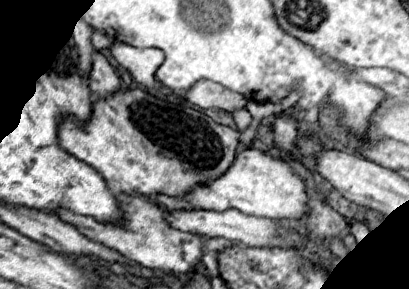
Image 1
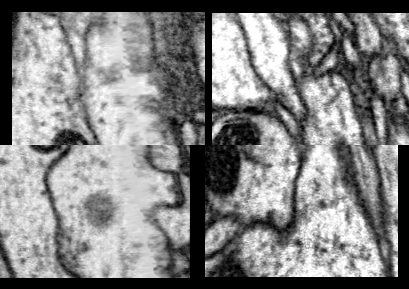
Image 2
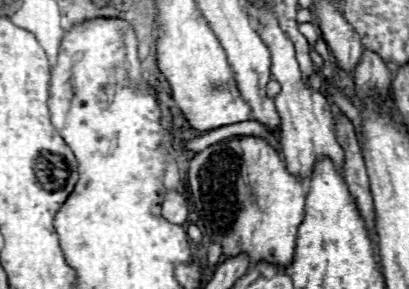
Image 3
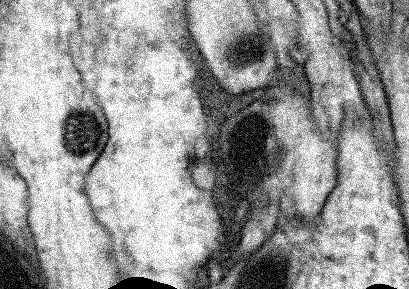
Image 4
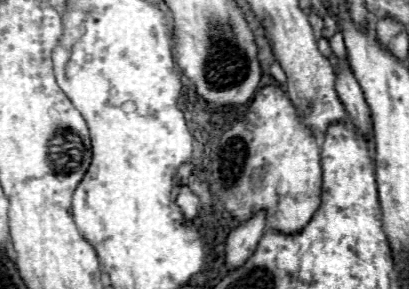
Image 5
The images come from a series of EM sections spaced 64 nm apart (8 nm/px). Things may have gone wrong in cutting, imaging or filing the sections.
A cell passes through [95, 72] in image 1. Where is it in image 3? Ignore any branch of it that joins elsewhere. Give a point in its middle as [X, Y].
[231, 270]

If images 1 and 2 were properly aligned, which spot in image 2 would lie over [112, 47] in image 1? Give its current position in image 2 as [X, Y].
[180, 254]

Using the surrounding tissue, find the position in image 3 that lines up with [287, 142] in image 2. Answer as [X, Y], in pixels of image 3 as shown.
[271, 168]

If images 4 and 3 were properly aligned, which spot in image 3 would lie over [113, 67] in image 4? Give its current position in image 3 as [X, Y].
[82, 106]

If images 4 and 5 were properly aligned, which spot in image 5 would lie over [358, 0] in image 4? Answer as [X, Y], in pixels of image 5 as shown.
[342, 19]

